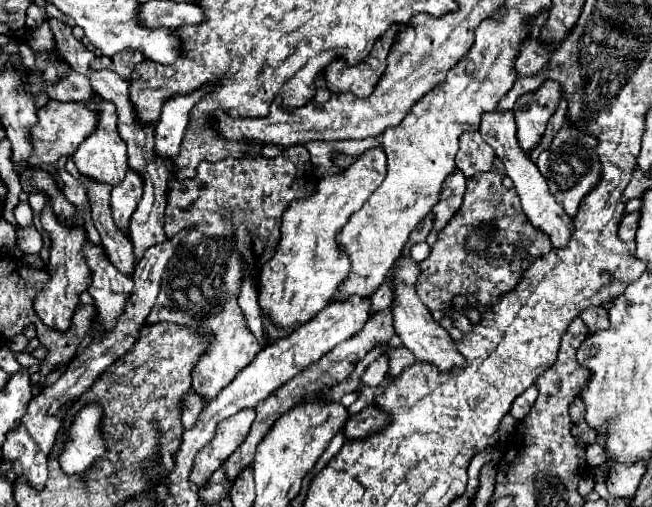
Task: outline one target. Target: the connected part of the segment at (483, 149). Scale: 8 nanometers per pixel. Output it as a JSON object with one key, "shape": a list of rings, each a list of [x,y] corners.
{"shape":[[[479,130],[463,132],[463,138],[459,142],[459,152],[455,156],[455,164],[467,178],[471,178],[477,172],[491,170],[495,160],[497,160],[495,150],[481,138]]]}

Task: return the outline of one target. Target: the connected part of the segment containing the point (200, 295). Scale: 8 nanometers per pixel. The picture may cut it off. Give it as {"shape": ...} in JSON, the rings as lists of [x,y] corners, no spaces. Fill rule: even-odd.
{"shape":[[[289,146],[277,158],[229,156],[219,162],[203,160],[195,178],[179,180],[175,174],[171,176],[167,214],[177,214],[187,220],[187,226],[195,228],[183,238],[175,258],[167,264],[161,292],[147,322],[155,324],[167,320],[191,328],[207,326],[207,330],[215,330],[211,350],[203,354],[203,360],[199,360],[191,374],[193,391],[201,396],[203,404],[211,402],[229,386],[237,372],[261,350],[257,338],[247,330],[237,304],[239,278],[243,276],[241,256],[247,260],[251,276],[257,282],[261,262],[271,260],[277,248],[283,210],[295,198],[311,194],[313,186],[315,174],[305,146]],[[177,308],[193,308],[193,317]]]}

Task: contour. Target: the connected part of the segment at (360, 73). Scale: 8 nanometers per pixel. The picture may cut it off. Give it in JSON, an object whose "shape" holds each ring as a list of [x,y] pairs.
{"shape":[[[391,26],[391,30],[387,30],[387,34],[383,34],[375,42],[369,58],[355,66],[349,66],[345,58],[333,60],[325,68],[327,88],[331,92],[351,92],[361,98],[371,94],[371,90],[375,88],[375,84],[379,82],[379,78],[387,68],[387,54],[391,50],[391,42],[395,40],[397,32],[399,32],[399,26]]]}

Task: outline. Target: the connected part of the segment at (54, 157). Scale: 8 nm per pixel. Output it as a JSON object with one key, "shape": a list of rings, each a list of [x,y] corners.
{"shape":[[[49,100],[43,108],[39,108],[39,122],[31,130],[33,154],[29,156],[29,164],[31,166],[51,166],[63,156],[67,158],[73,156],[79,144],[95,132],[97,124],[99,124],[99,114],[95,114],[91,104],[87,104],[87,100],[83,102]]]}

